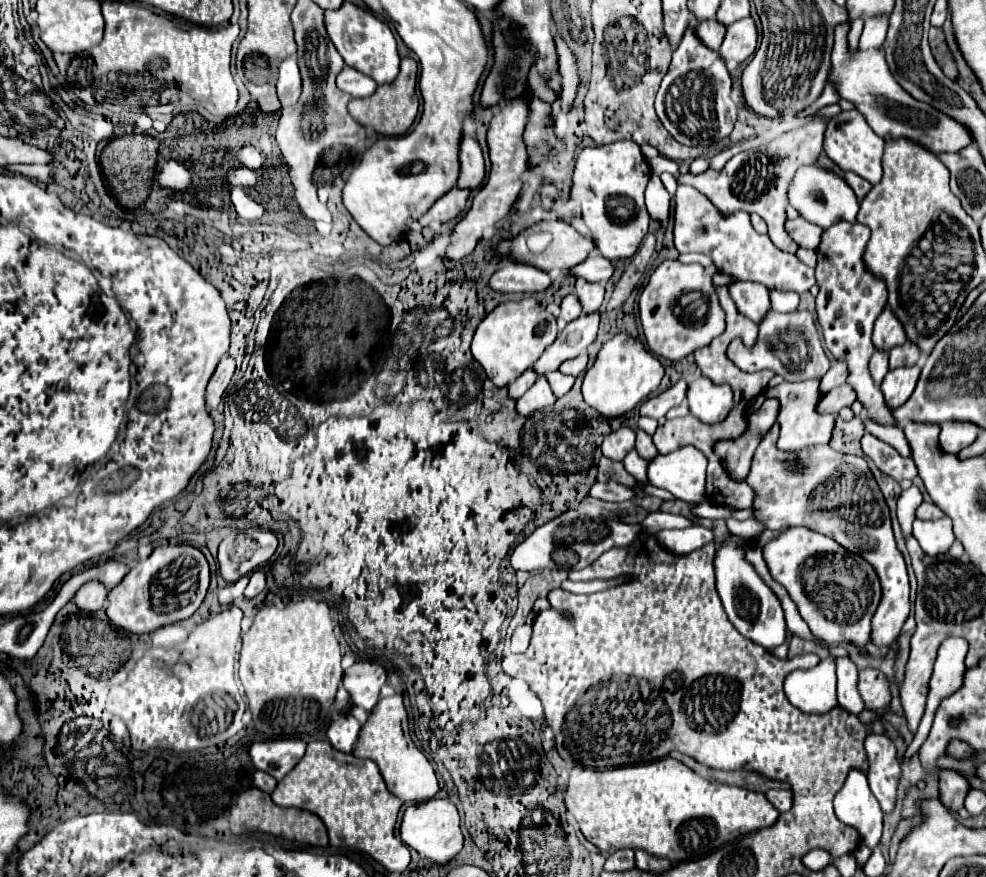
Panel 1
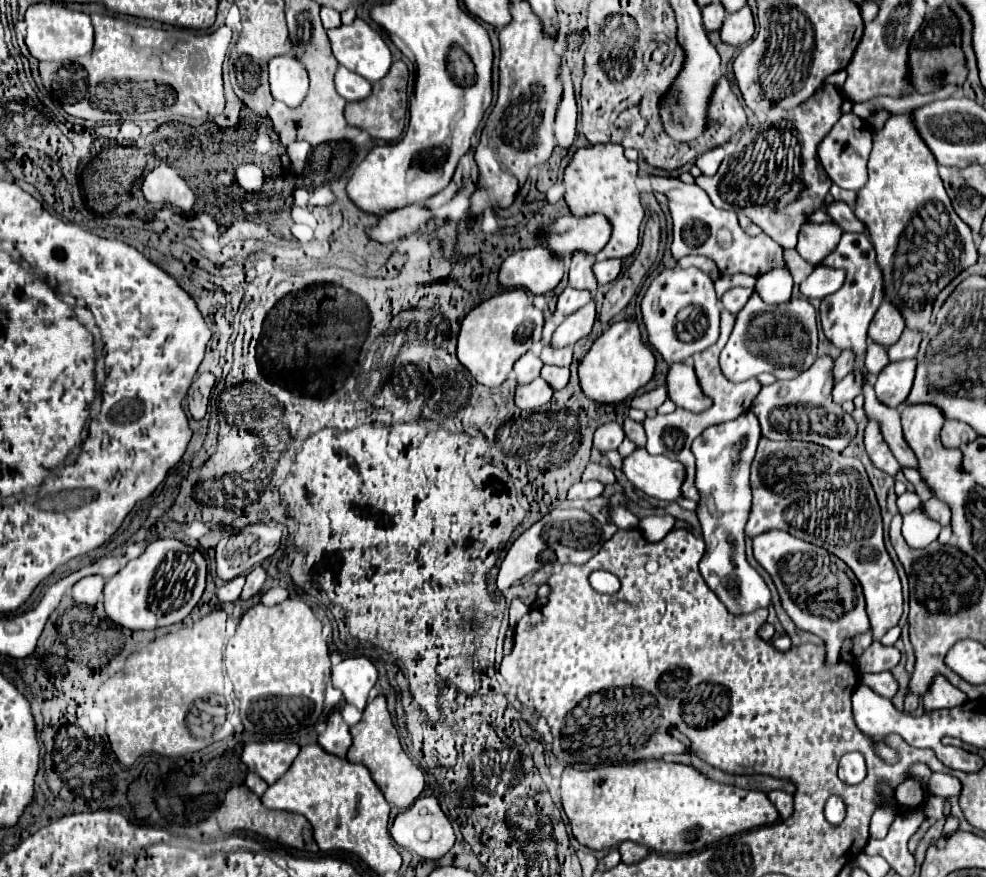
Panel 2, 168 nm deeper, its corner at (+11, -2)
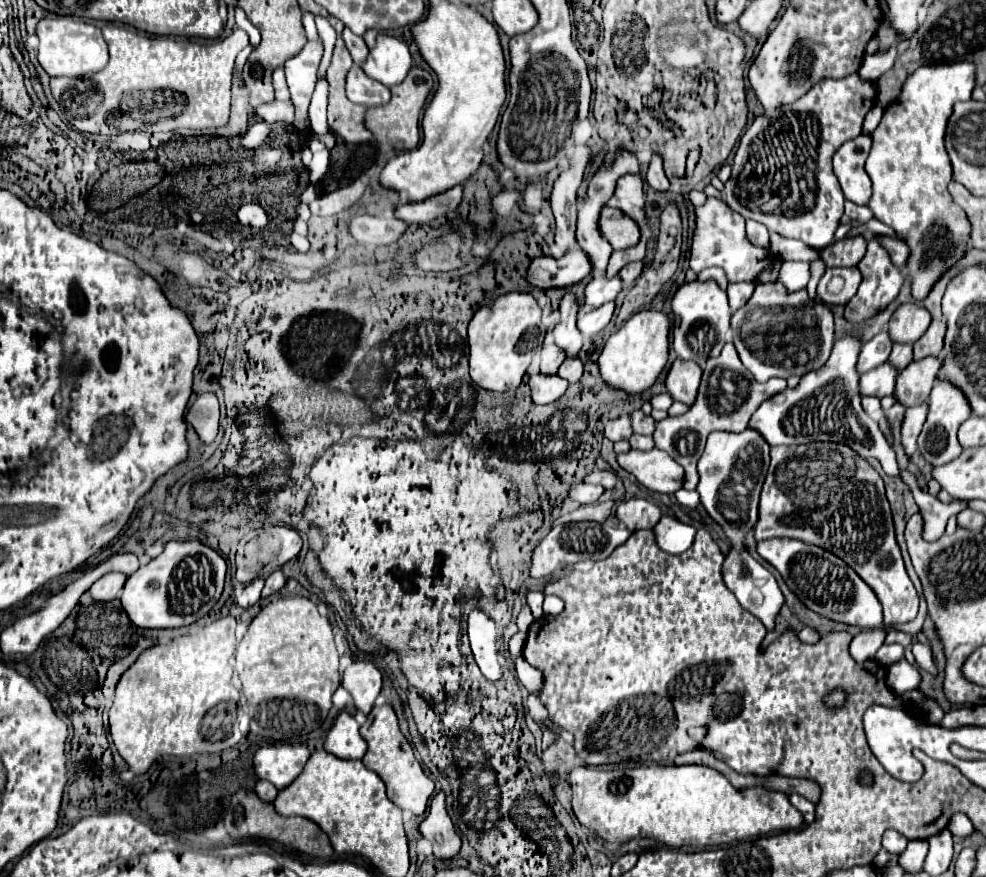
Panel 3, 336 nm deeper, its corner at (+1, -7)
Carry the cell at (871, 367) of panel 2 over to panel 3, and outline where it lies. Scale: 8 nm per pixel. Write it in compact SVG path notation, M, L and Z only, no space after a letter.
M895 343L889 361L895 363L897 369L905 369L913 361L913 345L911 343Z

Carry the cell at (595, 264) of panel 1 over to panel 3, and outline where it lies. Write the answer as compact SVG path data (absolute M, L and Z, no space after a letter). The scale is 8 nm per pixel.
M633 261L619 271L619 277L623 279L623 283L633 283L641 275L641 271L643 271L643 261Z

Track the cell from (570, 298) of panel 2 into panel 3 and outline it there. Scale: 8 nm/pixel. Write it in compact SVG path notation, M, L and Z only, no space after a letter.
M594 269L591 283L585 289L585 305L599 307L599 305L603 305L607 301L615 301L621 287L623 287L623 283L621 283L619 277L607 279L604 272Z

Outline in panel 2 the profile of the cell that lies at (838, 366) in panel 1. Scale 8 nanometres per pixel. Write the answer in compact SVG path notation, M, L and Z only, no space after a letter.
M841 352L841 356L833 364L833 378L841 380L853 370L853 352Z

